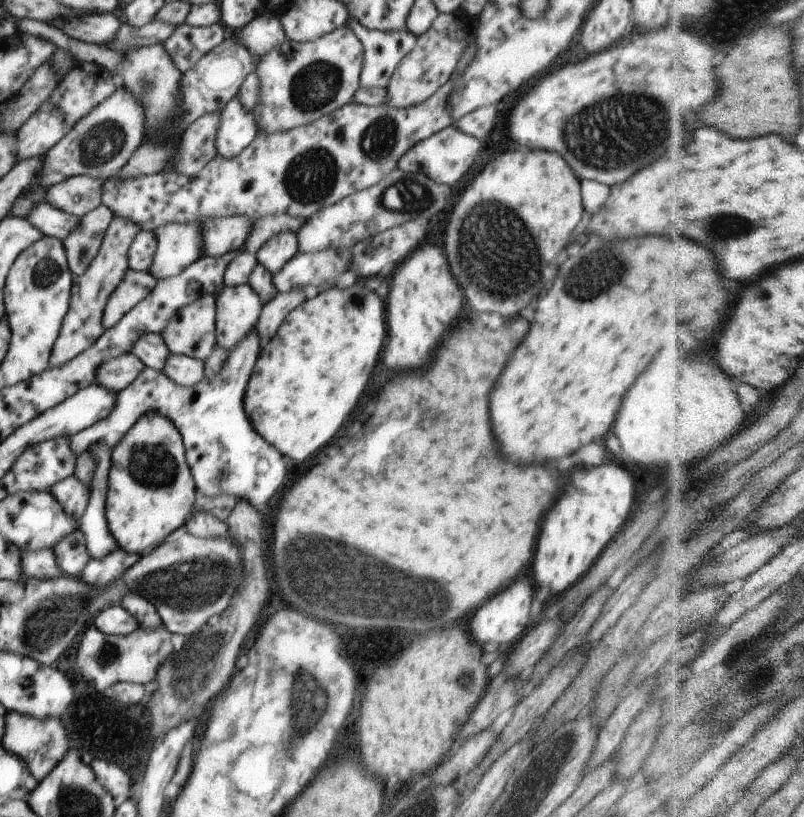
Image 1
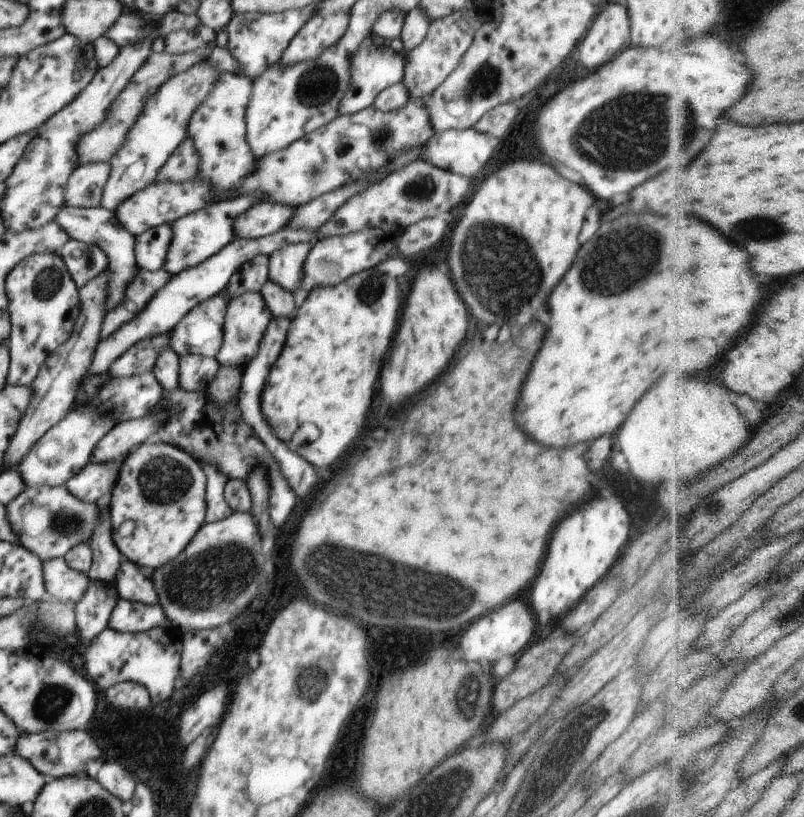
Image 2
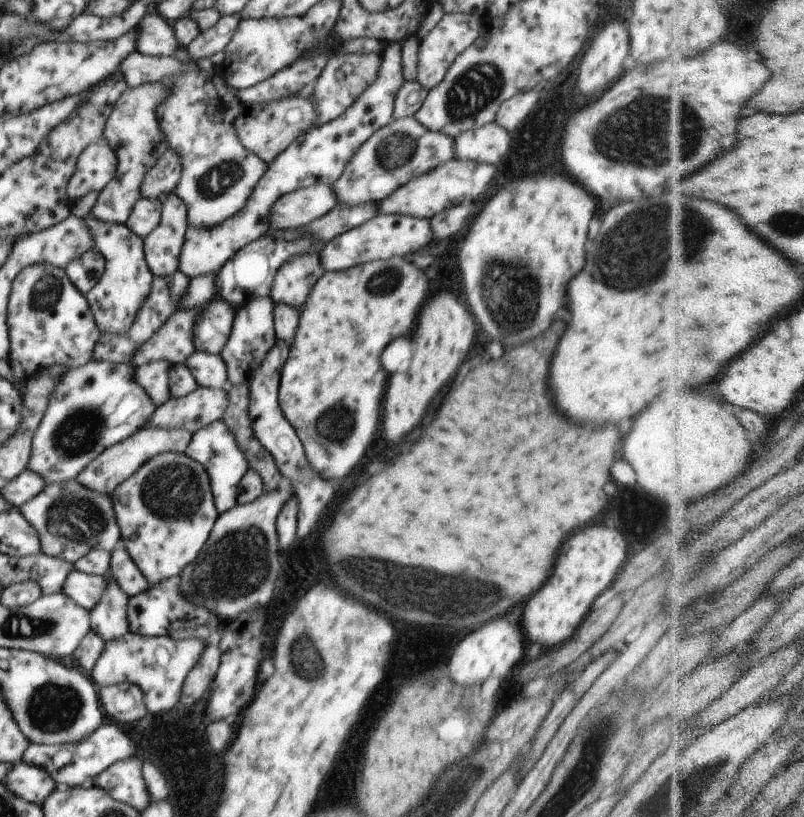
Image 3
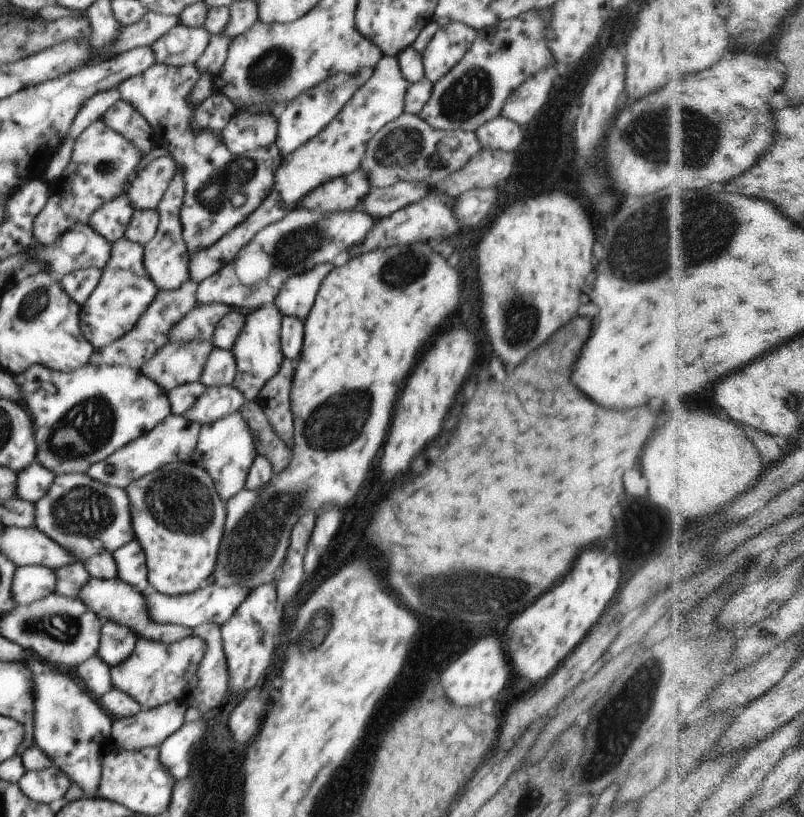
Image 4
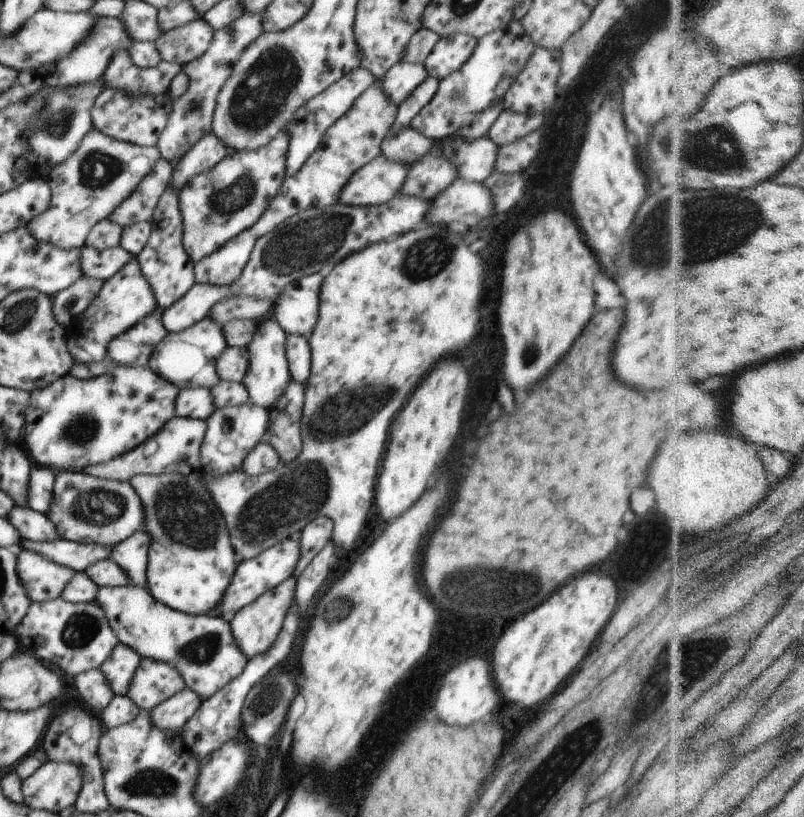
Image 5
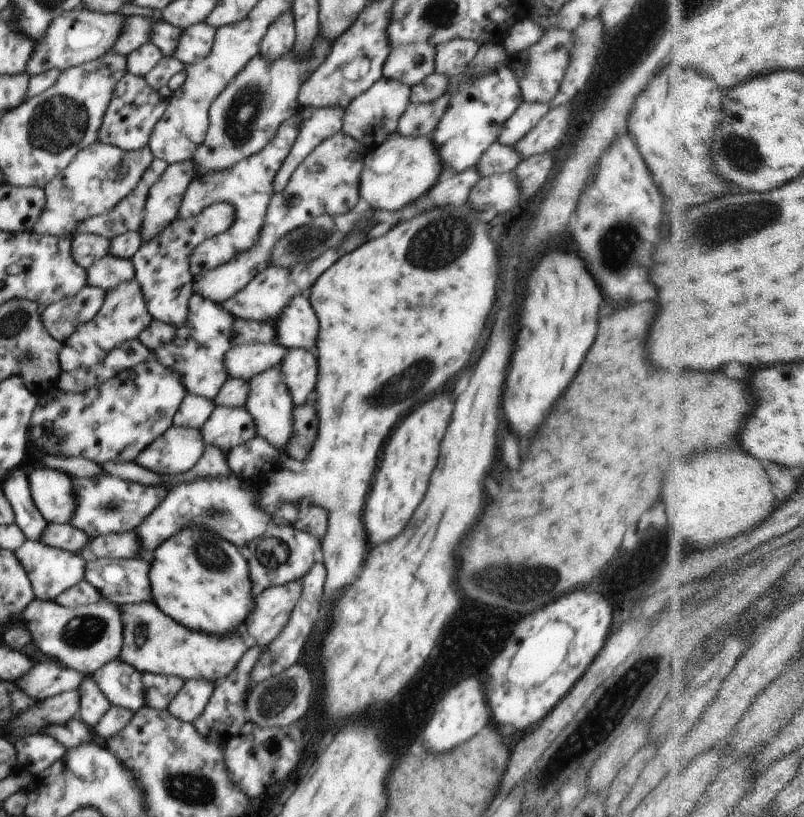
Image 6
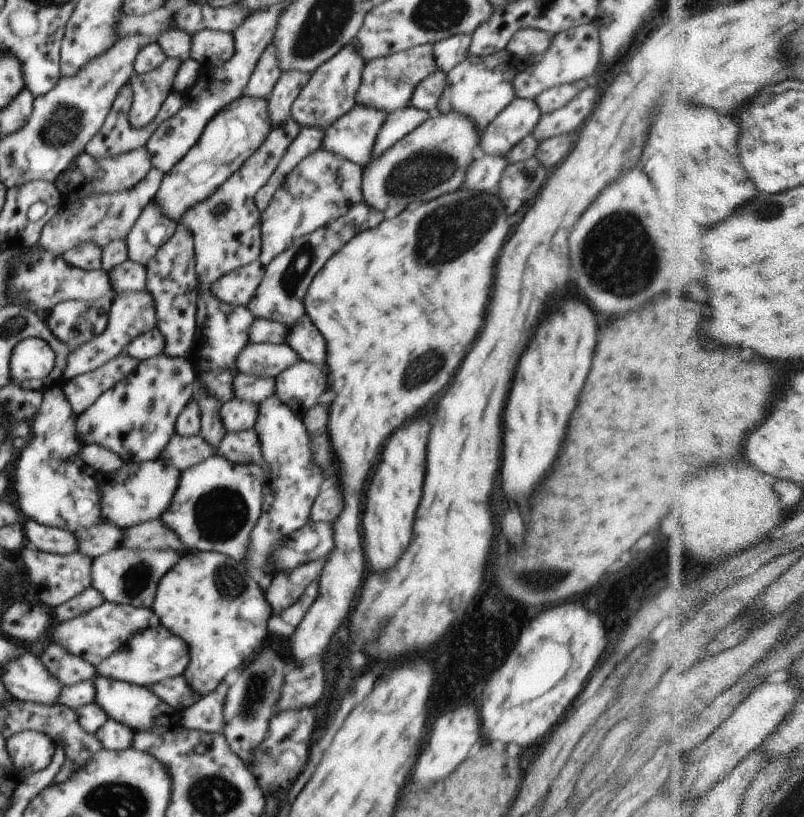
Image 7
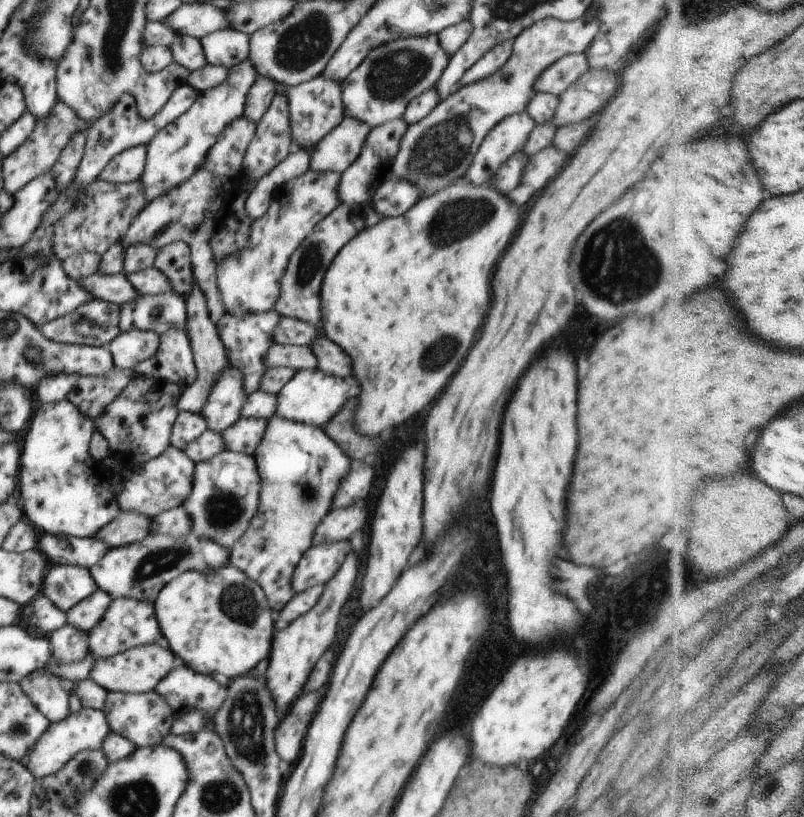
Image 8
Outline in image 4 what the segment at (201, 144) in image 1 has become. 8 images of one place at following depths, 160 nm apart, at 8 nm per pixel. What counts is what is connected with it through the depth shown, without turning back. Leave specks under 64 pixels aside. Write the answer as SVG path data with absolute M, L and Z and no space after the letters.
M170 155L155 158L144 166L126 192L133 209L156 209L176 171L177 164Z

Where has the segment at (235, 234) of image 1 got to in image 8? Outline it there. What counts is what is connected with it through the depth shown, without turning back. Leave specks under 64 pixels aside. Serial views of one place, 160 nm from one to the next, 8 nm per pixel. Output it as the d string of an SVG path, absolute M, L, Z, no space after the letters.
M588 12L576 22L546 18L526 28L514 40L510 58L498 72L494 72L486 80L458 88L442 100L425 119L409 126L388 176L408 180L422 193L438 192L456 183L462 178L462 174L466 174L466 168L470 166L488 132L504 118L527 109L536 94L534 82L538 80L538 76L560 58L575 52L583 53L598 34L598 28L600 22L590 20Z

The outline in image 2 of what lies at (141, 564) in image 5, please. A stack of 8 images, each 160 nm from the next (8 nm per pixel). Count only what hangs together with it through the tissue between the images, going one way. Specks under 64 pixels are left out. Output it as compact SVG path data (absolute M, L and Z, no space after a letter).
M125 558L122 559L122 564L115 577L115 586L119 597L127 602L144 605L158 604L151 580L140 572L134 563Z

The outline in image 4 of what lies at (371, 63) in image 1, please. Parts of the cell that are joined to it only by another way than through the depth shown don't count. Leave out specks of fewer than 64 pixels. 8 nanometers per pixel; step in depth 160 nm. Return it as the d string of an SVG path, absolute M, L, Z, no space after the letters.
M362 69L356 73L338 71L326 77L316 87L299 94L290 101L282 114L277 117L277 139L275 145L282 156L296 150L298 144L304 144L316 136L340 112L340 109L354 96L354 93L372 76L373 69Z

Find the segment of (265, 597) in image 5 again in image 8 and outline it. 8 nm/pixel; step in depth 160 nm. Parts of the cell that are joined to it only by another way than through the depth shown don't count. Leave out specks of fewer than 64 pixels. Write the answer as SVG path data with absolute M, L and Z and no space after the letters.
M348 542L312 546L302 556L292 574L292 590L298 593L317 585L325 585L338 572L338 566L344 562L348 552Z

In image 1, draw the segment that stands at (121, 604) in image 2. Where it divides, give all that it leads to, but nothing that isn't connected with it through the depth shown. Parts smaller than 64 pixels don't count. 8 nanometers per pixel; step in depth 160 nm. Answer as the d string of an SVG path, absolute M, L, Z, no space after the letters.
M120 603L108 605L97 614L93 624L100 632L107 635L125 635L140 627Z

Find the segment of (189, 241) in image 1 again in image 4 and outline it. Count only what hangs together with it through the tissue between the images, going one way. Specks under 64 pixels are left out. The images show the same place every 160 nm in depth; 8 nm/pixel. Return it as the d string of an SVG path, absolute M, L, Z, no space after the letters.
M382 55L373 68L372 76L354 93L354 96L340 109L340 112L312 140L288 154L276 170L272 192L268 198L244 219L242 224L222 236L212 246L189 255L189 278L201 283L222 266L230 262L238 251L248 244L268 224L282 220L294 206L320 184L340 178L344 174L358 171L370 139L384 125L392 122L403 113L404 99L409 87L407 78L402 74L396 57Z

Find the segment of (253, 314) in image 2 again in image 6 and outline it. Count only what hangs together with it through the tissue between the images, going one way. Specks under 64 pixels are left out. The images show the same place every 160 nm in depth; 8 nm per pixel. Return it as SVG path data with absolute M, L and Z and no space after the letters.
M281 365L267 368L249 380L249 395L245 407L254 419L257 436L268 439L281 453L282 450L286 452L285 446L292 434L295 404L288 386L283 381Z

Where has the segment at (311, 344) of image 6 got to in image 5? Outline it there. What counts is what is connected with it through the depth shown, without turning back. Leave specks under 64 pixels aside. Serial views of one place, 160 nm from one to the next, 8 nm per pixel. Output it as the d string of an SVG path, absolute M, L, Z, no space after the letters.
M320 273L311 274L285 286L274 300L274 318L286 334L302 335L308 339L318 320L318 294L320 294L322 276Z

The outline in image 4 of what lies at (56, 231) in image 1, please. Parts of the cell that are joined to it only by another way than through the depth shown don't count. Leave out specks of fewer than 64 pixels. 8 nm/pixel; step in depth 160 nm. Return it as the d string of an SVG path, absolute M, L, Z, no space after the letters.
M125 236L111 244L110 258L102 269L99 283L88 300L81 306L81 333L95 350L122 338L137 325L142 313L150 306L157 286L146 272L143 254L145 248Z

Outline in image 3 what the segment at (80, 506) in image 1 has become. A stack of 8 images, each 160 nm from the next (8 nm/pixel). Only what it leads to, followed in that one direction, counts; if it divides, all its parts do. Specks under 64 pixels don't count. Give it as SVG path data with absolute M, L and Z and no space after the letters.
M156 427L140 429L131 434L126 440L117 442L103 450L102 454L99 454L90 462L75 479L91 491L111 495L121 482L130 478L130 475L134 474L134 471L138 470L143 462L149 461L149 458L163 452L184 453L192 435L190 431L182 429L161 429Z

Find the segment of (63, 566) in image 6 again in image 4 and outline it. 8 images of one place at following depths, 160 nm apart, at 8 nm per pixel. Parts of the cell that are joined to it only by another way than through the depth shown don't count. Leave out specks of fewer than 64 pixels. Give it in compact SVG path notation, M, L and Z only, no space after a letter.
M45 566L17 567L13 576L12 598L16 605L27 605L55 592L56 575Z

